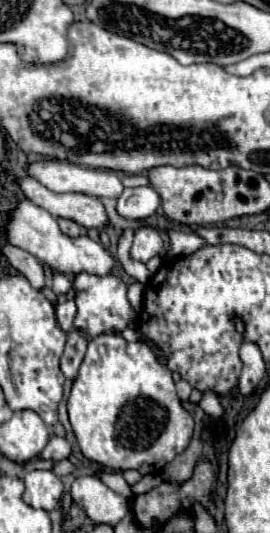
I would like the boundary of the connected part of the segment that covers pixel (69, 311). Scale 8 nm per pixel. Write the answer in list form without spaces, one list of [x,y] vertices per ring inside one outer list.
[[[65,301],[65,303],[57,305],[57,307],[55,307],[55,315],[57,315],[59,327],[65,329],[65,331],[69,331],[69,329],[73,327],[73,317],[75,317],[75,313],[77,313],[77,307],[75,307],[73,301]]]

